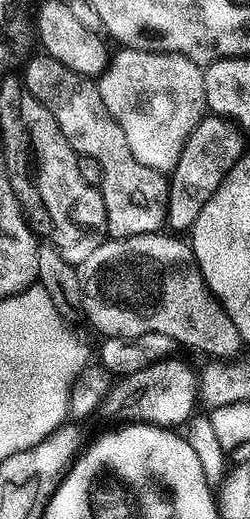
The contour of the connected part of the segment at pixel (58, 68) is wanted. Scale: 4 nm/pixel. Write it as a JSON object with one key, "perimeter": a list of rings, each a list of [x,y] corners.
{"perimeter":[[[46,53],[32,54],[29,62],[26,64],[27,73],[31,80],[39,83],[38,96],[47,104],[54,112],[54,116],[58,119],[59,125],[66,136],[66,142],[72,145],[80,156],[92,155],[99,162],[98,170],[103,177],[102,195],[105,201],[105,209],[107,210],[107,234],[113,240],[126,241],[135,235],[153,235],[164,230],[167,222],[167,193],[169,190],[169,179],[164,172],[157,169],[149,169],[149,165],[143,165],[141,161],[137,161],[137,157],[133,155],[133,149],[129,147],[129,141],[125,139],[125,133],[121,125],[115,127],[118,121],[111,123],[112,119],[107,119],[110,113],[108,108],[103,111],[106,105],[104,100],[99,103],[101,93],[95,95],[95,91],[99,88],[99,84],[94,83],[95,79],[91,78],[87,83],[83,83],[82,79],[75,79],[75,75],[71,75],[73,69],[66,67],[61,61]]]}

